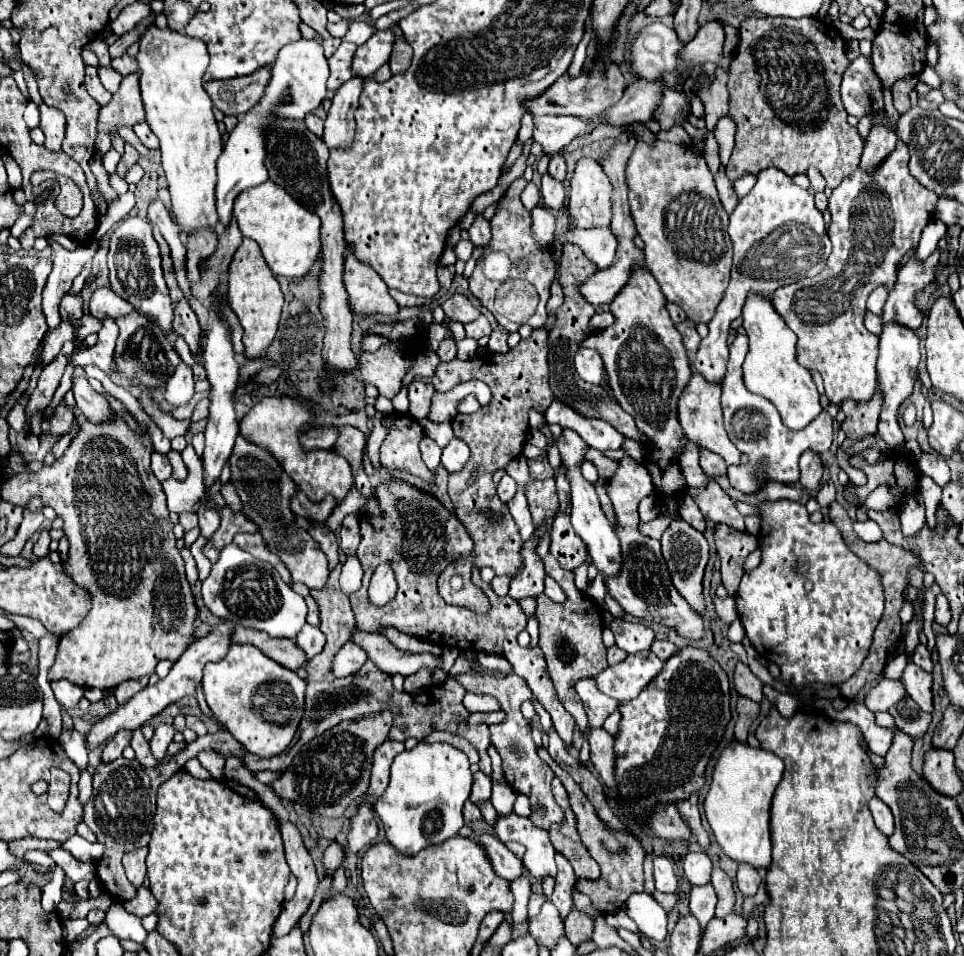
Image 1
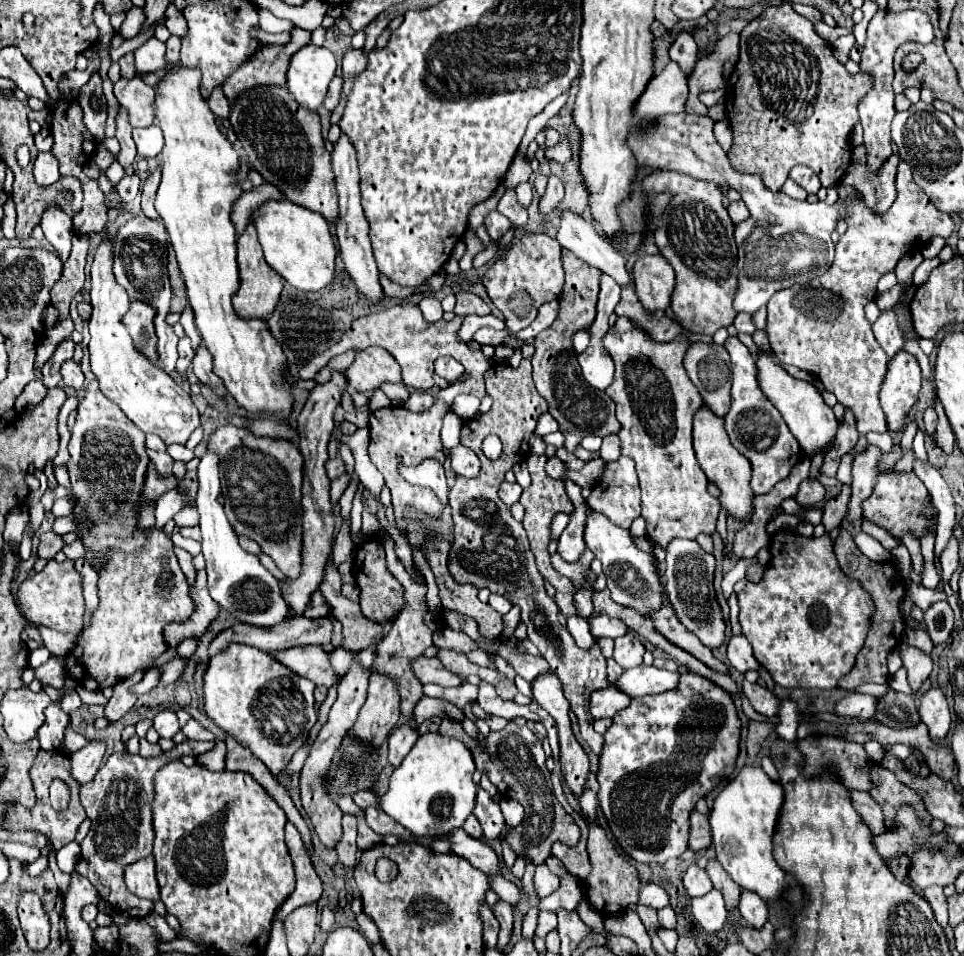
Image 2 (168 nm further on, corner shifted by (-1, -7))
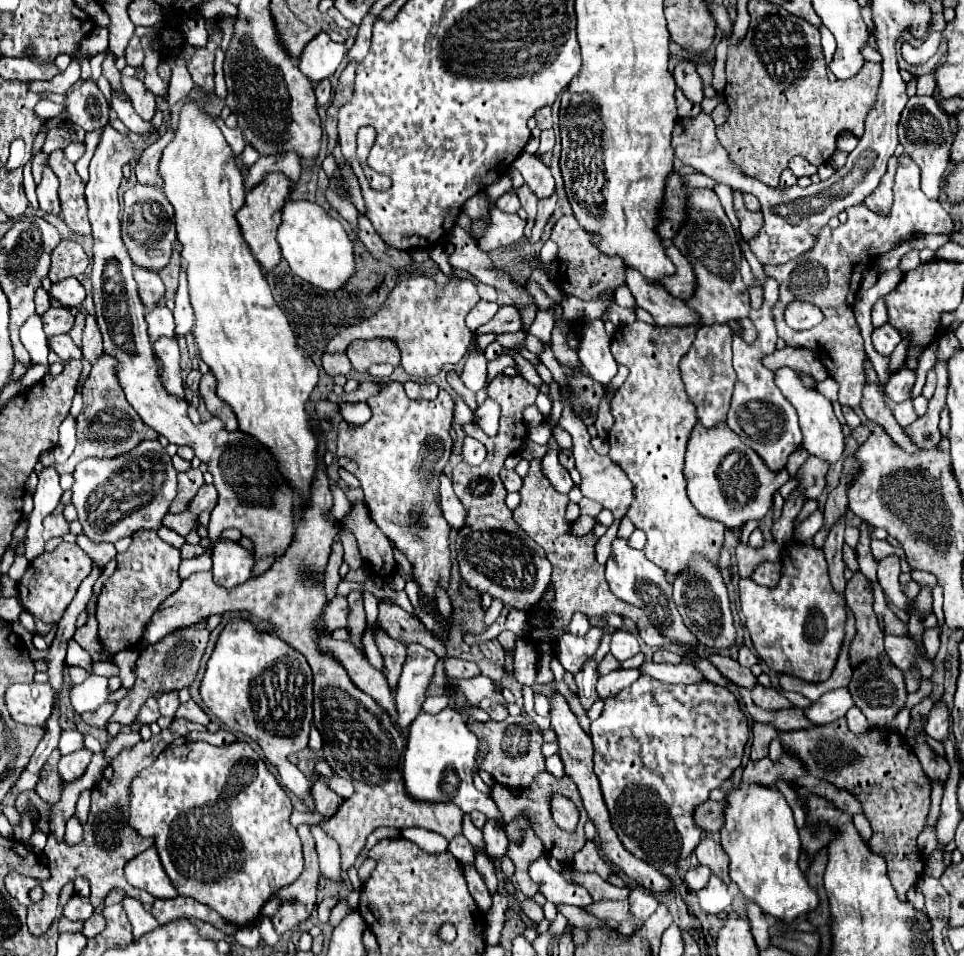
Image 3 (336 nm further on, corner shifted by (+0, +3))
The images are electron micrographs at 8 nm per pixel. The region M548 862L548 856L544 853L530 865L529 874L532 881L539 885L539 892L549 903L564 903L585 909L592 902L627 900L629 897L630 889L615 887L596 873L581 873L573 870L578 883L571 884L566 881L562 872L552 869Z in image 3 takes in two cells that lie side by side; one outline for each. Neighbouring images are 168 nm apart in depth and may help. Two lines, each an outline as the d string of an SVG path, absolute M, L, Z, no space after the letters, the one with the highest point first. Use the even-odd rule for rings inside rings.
M543 854L529 867L529 874L532 881L539 885L539 892L546 897L547 902L554 904L566 904L581 909L587 908L592 902L592 894L580 886L579 883L571 884L566 881L562 872L552 869L548 864L547 854Z
M573 870L573 872L579 885L584 886L592 894L593 902L627 900L627 897L629 897L630 889L615 887L605 879L600 878L596 873L581 873L581 871L576 870Z

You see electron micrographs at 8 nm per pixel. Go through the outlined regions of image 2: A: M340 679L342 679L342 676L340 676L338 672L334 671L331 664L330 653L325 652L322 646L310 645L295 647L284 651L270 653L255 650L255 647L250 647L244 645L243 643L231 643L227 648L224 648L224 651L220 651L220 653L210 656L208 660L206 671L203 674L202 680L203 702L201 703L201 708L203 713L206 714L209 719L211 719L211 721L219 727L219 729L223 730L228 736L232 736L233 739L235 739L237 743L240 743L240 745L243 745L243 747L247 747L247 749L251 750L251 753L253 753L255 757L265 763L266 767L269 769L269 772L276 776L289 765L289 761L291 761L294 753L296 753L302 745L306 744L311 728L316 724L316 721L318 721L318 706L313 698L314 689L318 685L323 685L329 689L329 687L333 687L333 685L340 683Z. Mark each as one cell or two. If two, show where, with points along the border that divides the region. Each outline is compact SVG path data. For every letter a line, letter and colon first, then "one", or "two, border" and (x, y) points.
A: two, border (273, 653), (291, 669), (309, 678), (316, 685)

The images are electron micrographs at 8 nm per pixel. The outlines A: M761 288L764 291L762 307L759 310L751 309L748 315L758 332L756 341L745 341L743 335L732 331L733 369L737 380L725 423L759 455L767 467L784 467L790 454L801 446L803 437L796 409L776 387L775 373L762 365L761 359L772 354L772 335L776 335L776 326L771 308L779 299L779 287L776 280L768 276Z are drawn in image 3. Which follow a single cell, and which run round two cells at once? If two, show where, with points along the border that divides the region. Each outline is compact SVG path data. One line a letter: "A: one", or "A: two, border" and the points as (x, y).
A: one

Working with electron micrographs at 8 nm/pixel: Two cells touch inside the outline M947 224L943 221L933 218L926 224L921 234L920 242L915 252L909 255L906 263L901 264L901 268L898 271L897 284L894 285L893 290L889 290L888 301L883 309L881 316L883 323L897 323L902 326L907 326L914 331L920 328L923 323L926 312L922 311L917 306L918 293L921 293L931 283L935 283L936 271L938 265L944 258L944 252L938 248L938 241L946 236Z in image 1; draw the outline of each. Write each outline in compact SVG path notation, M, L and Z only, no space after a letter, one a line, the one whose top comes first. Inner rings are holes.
M933 218L926 224L921 234L920 242L915 250L916 256L919 260L924 260L937 250L938 241L946 236L947 224L943 221Z
M937 248L928 258L919 260L913 252L898 271L897 284L889 290L881 316L883 323L897 323L914 331L920 328L926 312L917 306L918 293L935 283L938 265L944 252Z

